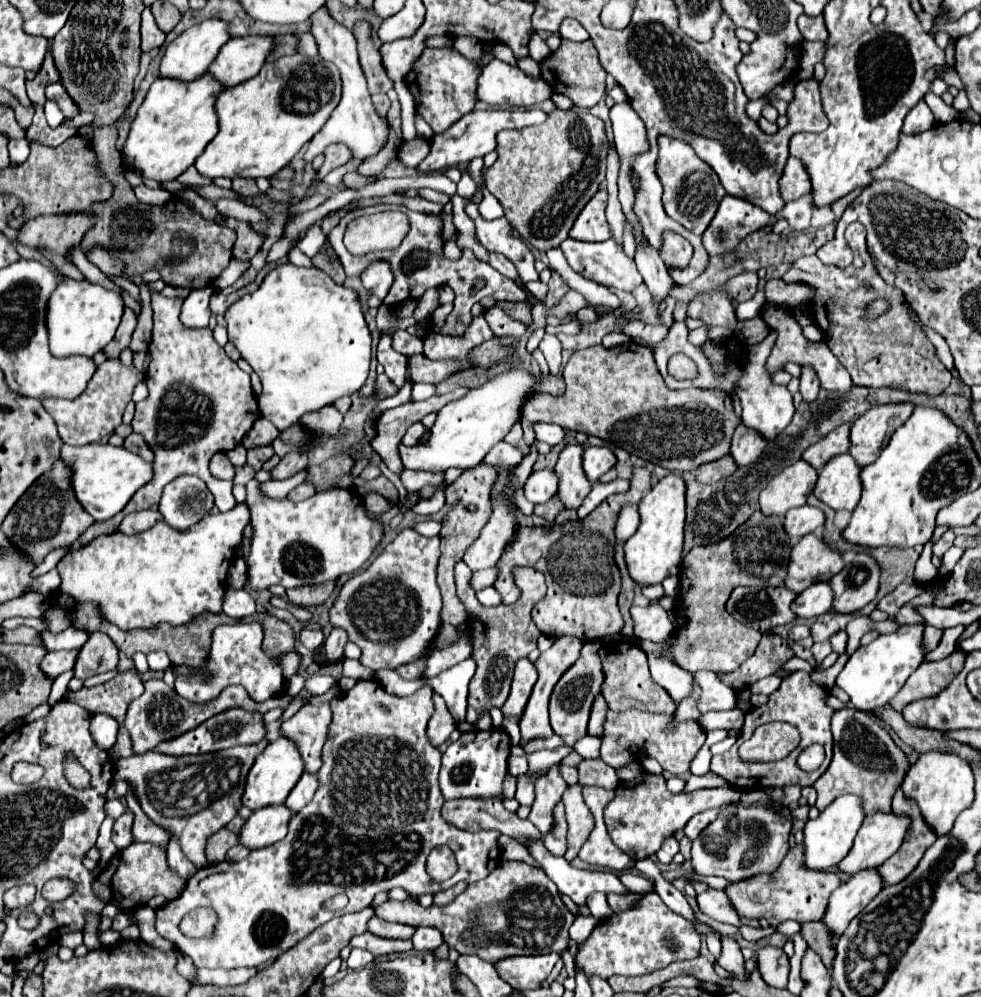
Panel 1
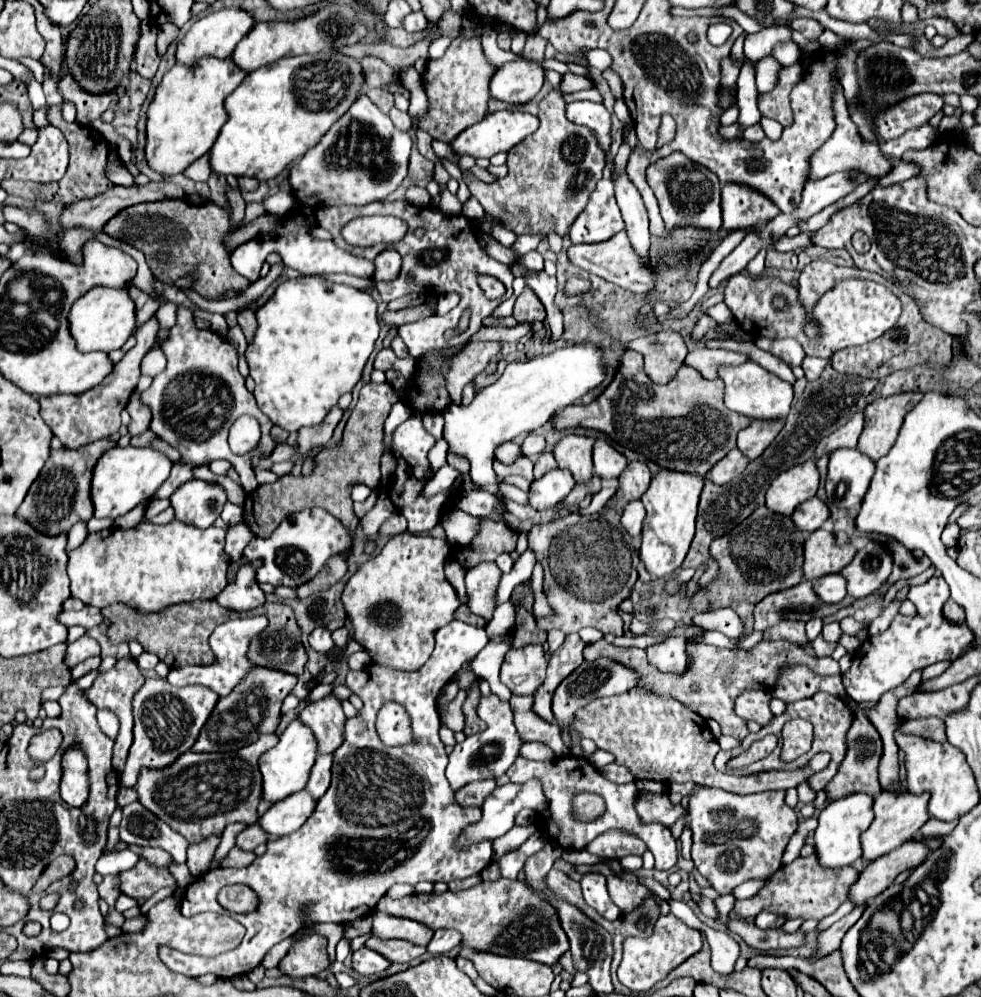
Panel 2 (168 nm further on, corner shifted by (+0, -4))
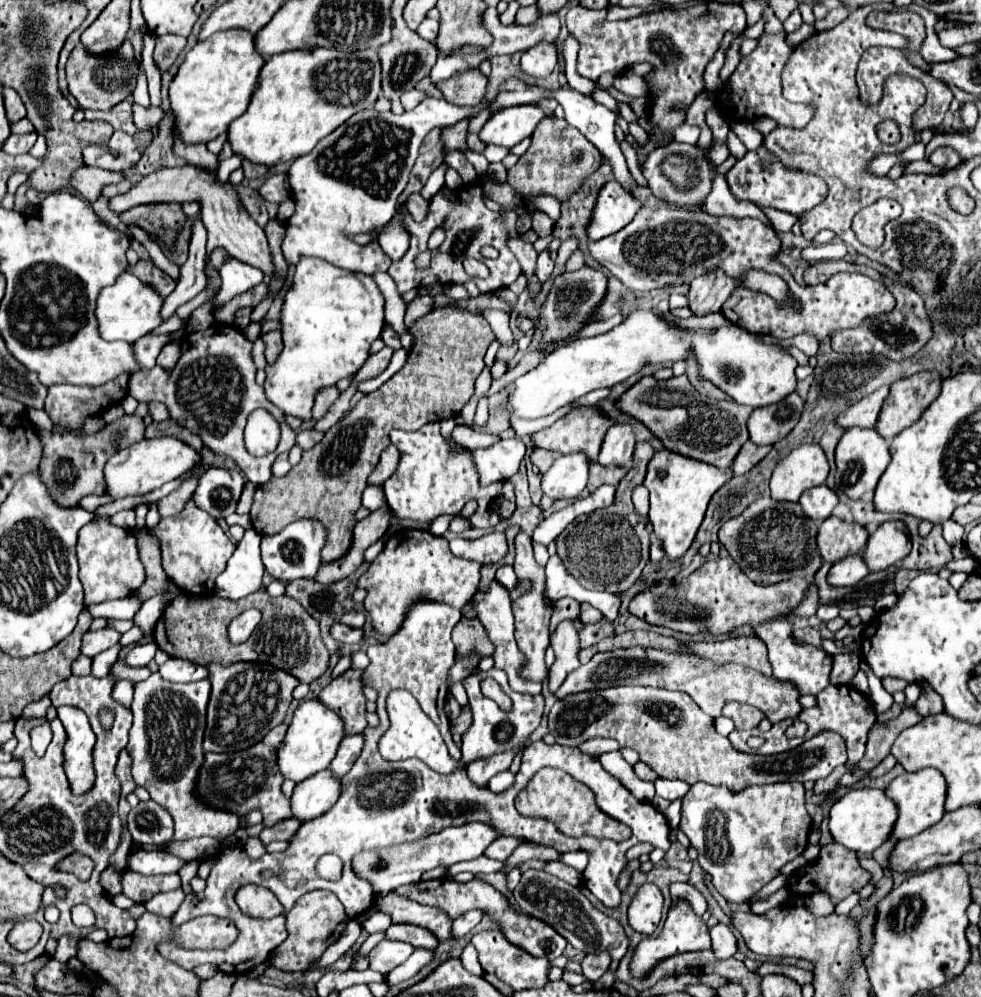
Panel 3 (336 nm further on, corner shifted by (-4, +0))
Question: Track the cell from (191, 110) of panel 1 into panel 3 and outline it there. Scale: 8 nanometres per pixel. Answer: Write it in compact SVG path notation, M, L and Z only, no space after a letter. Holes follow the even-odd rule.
M243 30L217 32L205 42L195 44L185 56L185 62L179 66L169 86L169 104L173 110L173 136L177 134L177 138L181 138L183 144L207 144L209 140L215 140L219 134L227 132L229 124L247 110L263 62L265 58L259 56L253 46L253 36Z

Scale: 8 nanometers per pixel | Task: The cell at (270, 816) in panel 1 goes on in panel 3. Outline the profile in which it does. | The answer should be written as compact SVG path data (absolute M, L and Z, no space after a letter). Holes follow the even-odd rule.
M321 770L313 774L313 778L299 782L291 796L293 818L301 822L319 818L337 802L339 790L341 790L341 782L333 778L329 770Z

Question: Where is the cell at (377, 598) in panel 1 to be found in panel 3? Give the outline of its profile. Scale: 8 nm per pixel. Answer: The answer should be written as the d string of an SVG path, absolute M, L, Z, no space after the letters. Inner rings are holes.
M399 530L387 538L381 554L357 580L357 588L367 590L363 606L373 630L383 636L393 636L401 628L401 622L405 622L405 610L409 610L413 602L421 602L421 598L449 602L449 606L457 610L469 604L479 586L479 568L481 564L473 560L453 556L443 536L435 536L429 530Z

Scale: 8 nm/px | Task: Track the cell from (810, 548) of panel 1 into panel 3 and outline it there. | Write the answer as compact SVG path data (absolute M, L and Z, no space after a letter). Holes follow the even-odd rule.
M829 516L819 532L817 532L817 550L823 562L835 564L843 558L859 554L867 544L867 530L855 522L839 520L837 516Z

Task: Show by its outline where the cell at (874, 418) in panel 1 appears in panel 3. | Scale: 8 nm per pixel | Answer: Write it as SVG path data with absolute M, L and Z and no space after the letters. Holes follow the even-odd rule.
M917 372L889 388L885 406L877 420L877 434L885 440L895 438L901 430L919 420L923 410L939 396L941 376L937 372Z

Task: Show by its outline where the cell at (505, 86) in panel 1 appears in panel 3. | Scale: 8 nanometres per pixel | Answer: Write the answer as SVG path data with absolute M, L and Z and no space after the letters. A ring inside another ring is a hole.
M541 42L539 46L525 50L521 56L521 70L533 78L549 76L555 66L557 66L557 48L547 42Z

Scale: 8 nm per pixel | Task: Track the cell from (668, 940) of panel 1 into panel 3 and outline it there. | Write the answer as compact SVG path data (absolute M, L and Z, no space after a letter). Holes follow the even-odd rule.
M679 902L675 910L669 910L669 916L667 916L667 922L661 930L659 936L649 936L645 940L639 942L639 946L635 948L633 956L631 956L631 964L629 964L629 970L631 970L631 976L637 978L637 980L645 980L651 970L663 962L665 958L671 958L673 954L683 954L683 952L695 952L695 950L707 950L711 948L711 938L709 938L709 928L707 924L693 912L693 908L689 904L683 904Z

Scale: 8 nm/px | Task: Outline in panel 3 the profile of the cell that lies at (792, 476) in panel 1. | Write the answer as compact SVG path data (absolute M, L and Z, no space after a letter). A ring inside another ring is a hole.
M817 444L801 446L777 464L777 468L771 476L771 498L781 500L781 502L797 502L805 490L809 490L813 486L821 486L825 482L827 474L829 474L829 464L827 464L823 450Z

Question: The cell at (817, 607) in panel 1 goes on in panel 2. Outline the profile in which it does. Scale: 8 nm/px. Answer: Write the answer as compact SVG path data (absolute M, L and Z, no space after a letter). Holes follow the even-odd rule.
M827 574L815 580L813 588L817 590L817 596L827 604L837 604L847 596L847 582L841 574Z

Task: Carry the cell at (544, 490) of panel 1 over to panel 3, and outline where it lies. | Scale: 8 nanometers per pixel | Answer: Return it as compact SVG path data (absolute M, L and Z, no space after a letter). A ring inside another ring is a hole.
M585 454L557 458L541 478L543 494L553 500L581 496L587 486L587 468L589 460Z

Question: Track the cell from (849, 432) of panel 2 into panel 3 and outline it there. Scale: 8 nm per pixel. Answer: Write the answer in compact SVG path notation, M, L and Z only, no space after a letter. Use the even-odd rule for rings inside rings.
M881 386L879 390L875 390L873 394L869 394L867 398L859 400L857 404L849 406L843 414L837 416L835 424L841 430L849 430L849 428L873 428L879 416L879 410L883 406L883 400L887 396L889 388Z

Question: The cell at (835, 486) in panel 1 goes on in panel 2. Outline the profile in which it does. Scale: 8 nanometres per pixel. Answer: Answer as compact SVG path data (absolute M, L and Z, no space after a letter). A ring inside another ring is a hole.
M857 448L833 450L825 486L829 502L839 508L853 508L863 500L873 474L875 462Z

